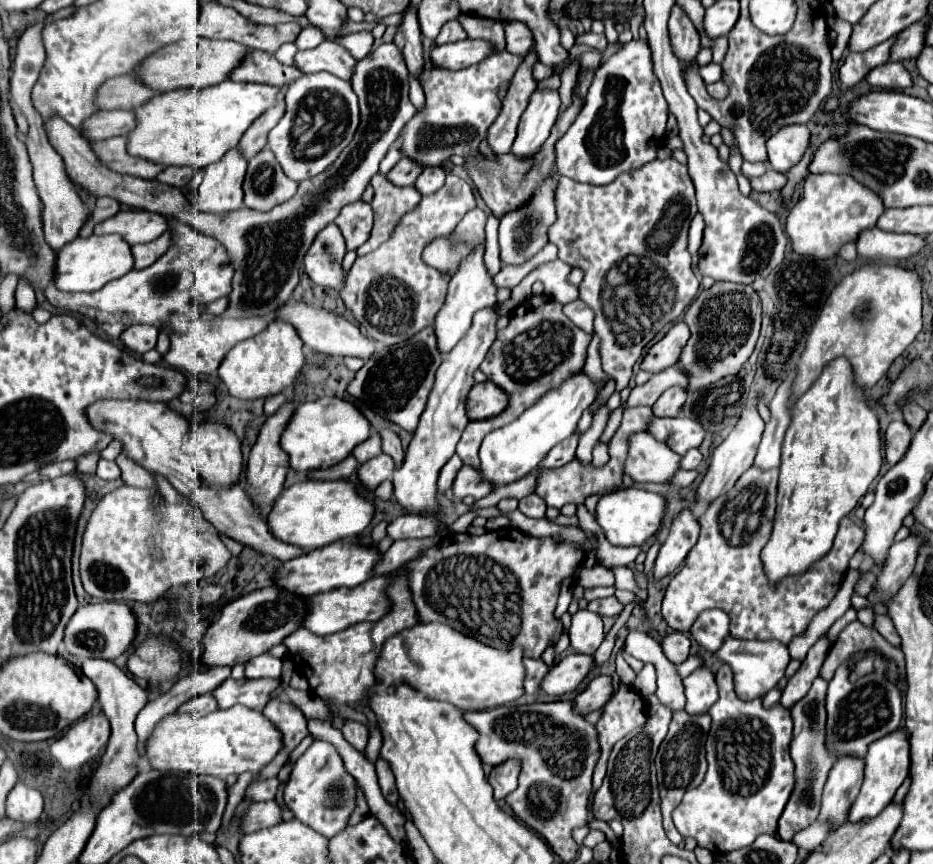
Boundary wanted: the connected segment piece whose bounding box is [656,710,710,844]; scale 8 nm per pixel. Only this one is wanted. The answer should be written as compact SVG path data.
M684 710L676 712L670 722L670 730L666 740L662 742L658 756L656 756L656 770L658 770L658 784L660 784L660 798L662 798L662 816L664 816L664 830L672 844L680 844L682 836L672 822L672 810L680 804L686 788L696 788L702 784L706 774L706 756L704 744L700 738L710 730L710 716L688 716Z

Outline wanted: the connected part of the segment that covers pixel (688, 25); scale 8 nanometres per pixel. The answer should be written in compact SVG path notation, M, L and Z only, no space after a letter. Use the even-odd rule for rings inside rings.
M678 4L672 8L668 29L674 54L686 64L692 62L700 50L700 34L688 14Z

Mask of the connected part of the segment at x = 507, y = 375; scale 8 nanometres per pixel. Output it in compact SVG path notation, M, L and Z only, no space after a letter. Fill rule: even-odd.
M534 294L528 298L526 304L520 304L512 312L508 326L498 330L496 340L486 354L486 360L480 364L480 370L488 376L488 380L508 392L510 404L502 414L488 420L476 420L466 426L456 446L456 454L462 458L462 462L478 468L478 448L486 434L504 424L510 424L512 420L516 420L516 416L520 416L520 412L530 408L532 402L540 400L544 392L560 388L560 384L568 380L568 376L576 376L576 372L582 372L590 340L590 334L576 328L576 324L572 324L564 316L562 304L548 298L546 294Z

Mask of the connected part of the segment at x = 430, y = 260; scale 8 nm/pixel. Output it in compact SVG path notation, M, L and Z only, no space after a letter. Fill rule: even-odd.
M480 208L470 210L458 224L452 240L434 240L432 244L428 244L428 248L422 254L424 262L442 272L454 274L458 262L478 242L484 240L484 222L486 222L486 212L482 212Z

